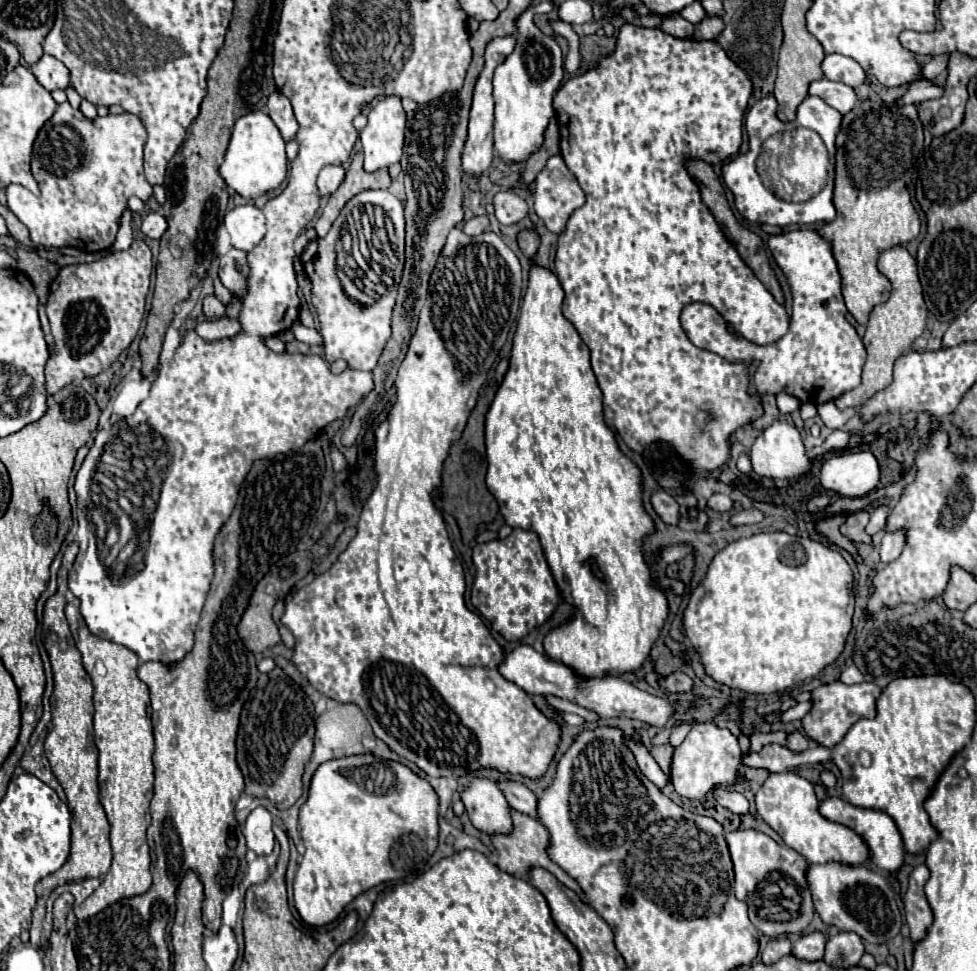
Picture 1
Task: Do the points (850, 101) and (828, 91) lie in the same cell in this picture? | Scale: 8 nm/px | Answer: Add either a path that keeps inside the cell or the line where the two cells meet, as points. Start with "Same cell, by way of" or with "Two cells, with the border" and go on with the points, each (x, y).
Same cell, by way of (839, 96)

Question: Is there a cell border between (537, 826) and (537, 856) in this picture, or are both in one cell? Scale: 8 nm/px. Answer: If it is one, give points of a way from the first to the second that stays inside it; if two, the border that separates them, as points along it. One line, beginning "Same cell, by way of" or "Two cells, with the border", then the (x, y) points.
Same cell, by way of (528, 839)

